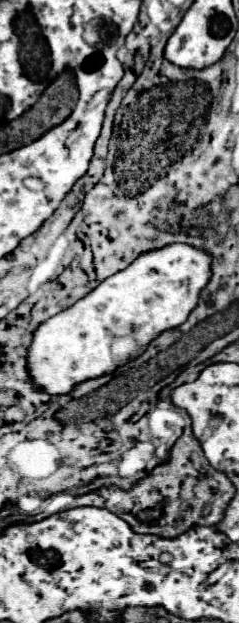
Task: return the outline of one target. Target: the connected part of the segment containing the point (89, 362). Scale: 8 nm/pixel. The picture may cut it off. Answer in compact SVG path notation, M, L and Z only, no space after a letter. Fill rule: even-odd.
M165 245L143 253L127 269L105 279L73 307L37 327L27 353L33 381L47 393L57 395L61 385L69 385L71 391L75 383L111 371L113 357L109 347L113 339L129 335L139 343L149 343L157 333L181 325L197 305L199 291L207 285L209 277L209 253L189 245Z

